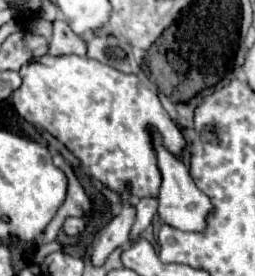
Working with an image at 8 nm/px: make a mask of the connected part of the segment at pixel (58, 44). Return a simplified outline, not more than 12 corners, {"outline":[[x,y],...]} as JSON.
{"outline":[[54,20],[50,56],[86,56],[86,42]]}

